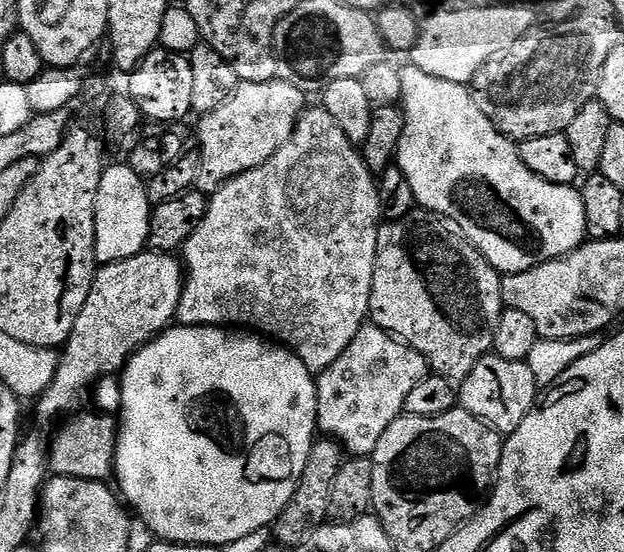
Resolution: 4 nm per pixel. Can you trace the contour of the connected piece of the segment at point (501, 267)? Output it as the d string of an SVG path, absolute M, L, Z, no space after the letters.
M406 63L398 69L400 75L400 87L403 94L410 94L418 87L418 117L412 111L406 113L406 122L404 123L404 135L398 144L398 156L396 158L397 168L402 170L402 174L408 179L408 183L414 192L415 202L421 208L428 210L430 213L439 213L445 217L447 221L453 223L458 232L463 237L469 239L474 246L484 255L484 259L488 259L488 263L492 268L497 269L499 273L505 275L508 273L519 273L520 271L528 271L532 267L536 267L545 261L551 261L557 257L563 257L578 248L587 240L586 236L586 220L584 219L584 199L581 192L574 185L553 185L544 179L540 179L540 175L536 175L532 171L528 171L528 167L524 167L524 163L518 154L518 145L511 141L505 133L501 133L493 123L482 115L478 109L474 107L472 95L468 92L465 85L448 85L435 77L424 77L420 71L420 67L416 67L412 63Z

